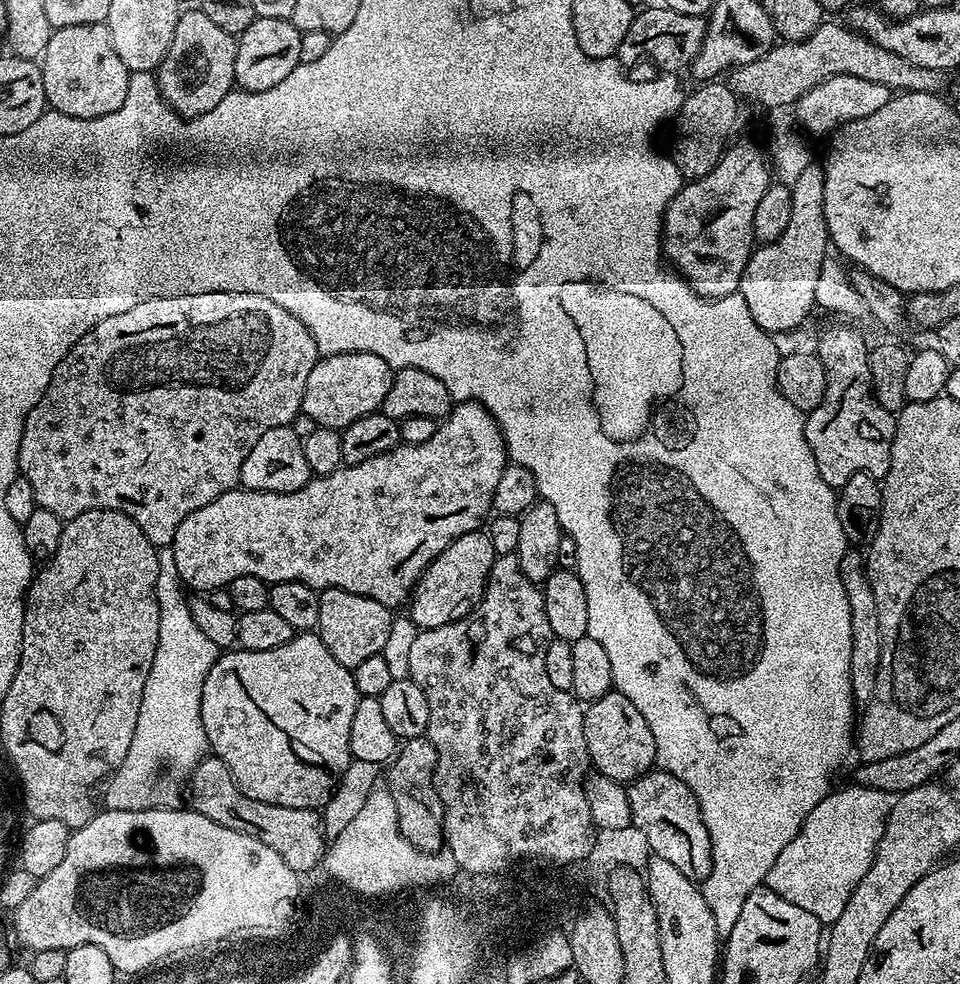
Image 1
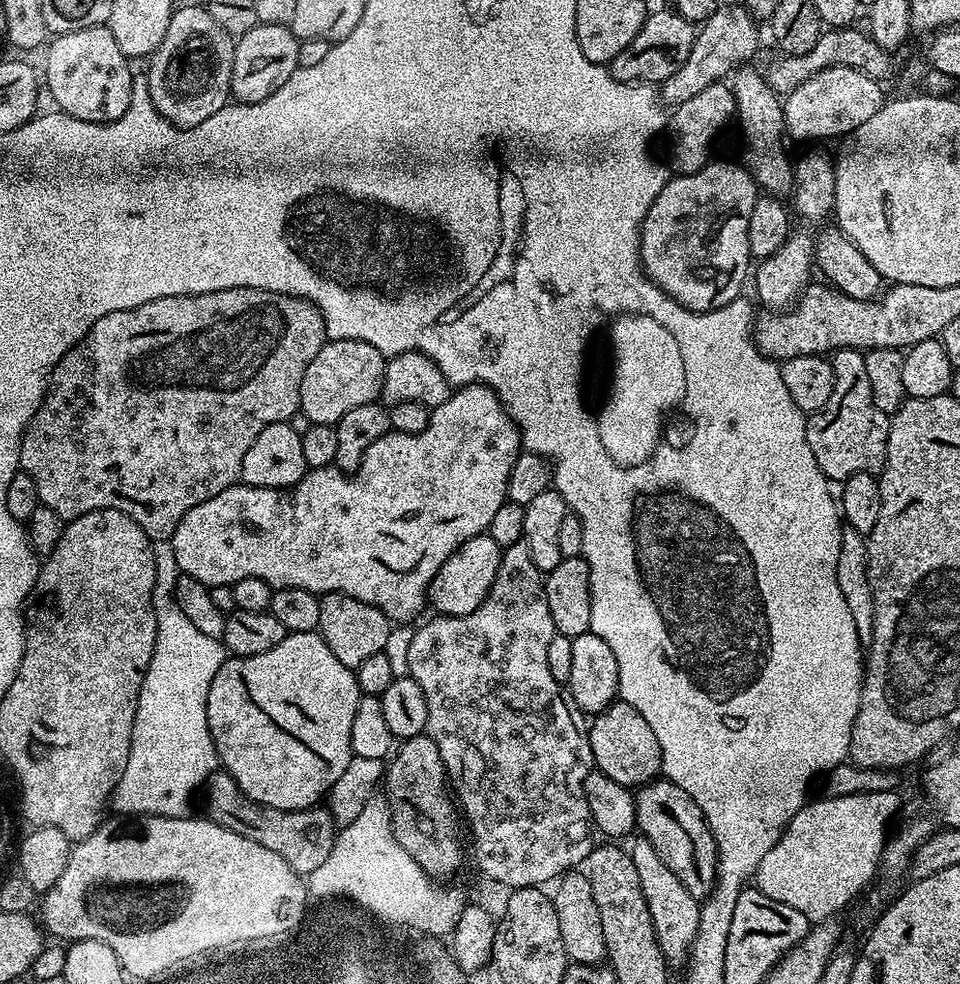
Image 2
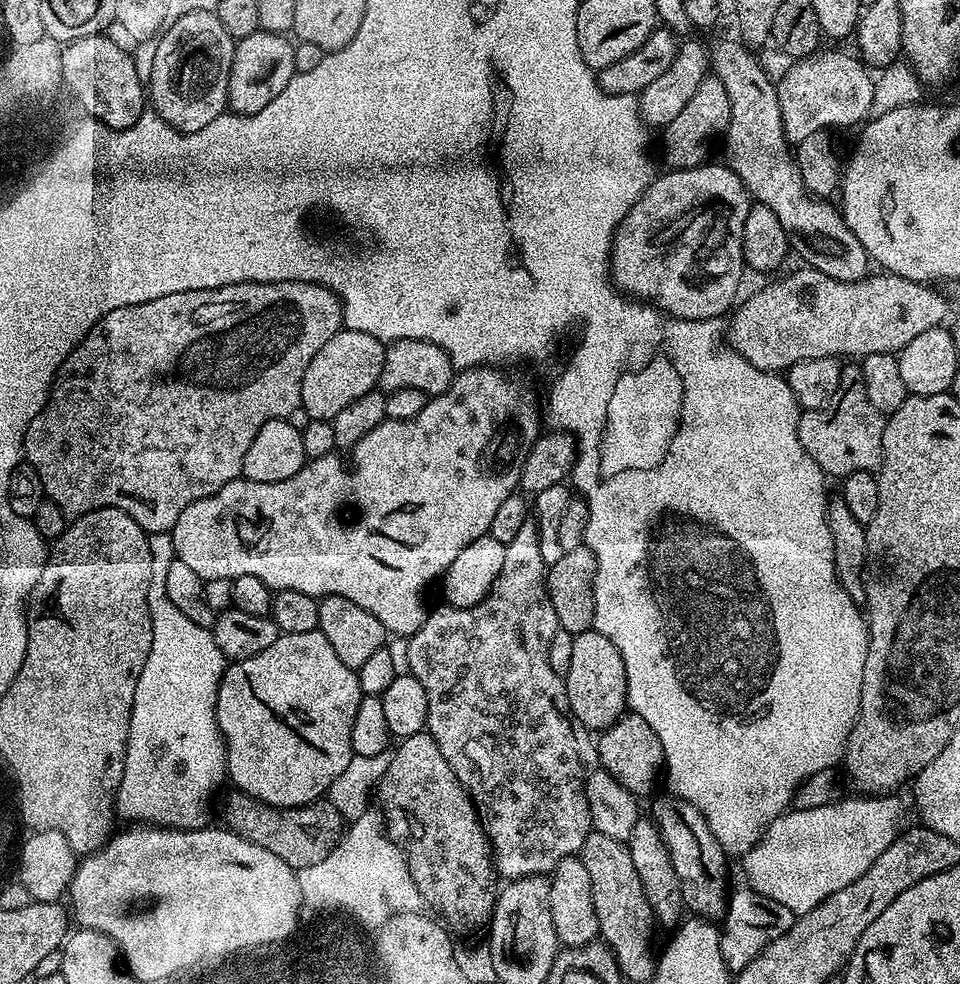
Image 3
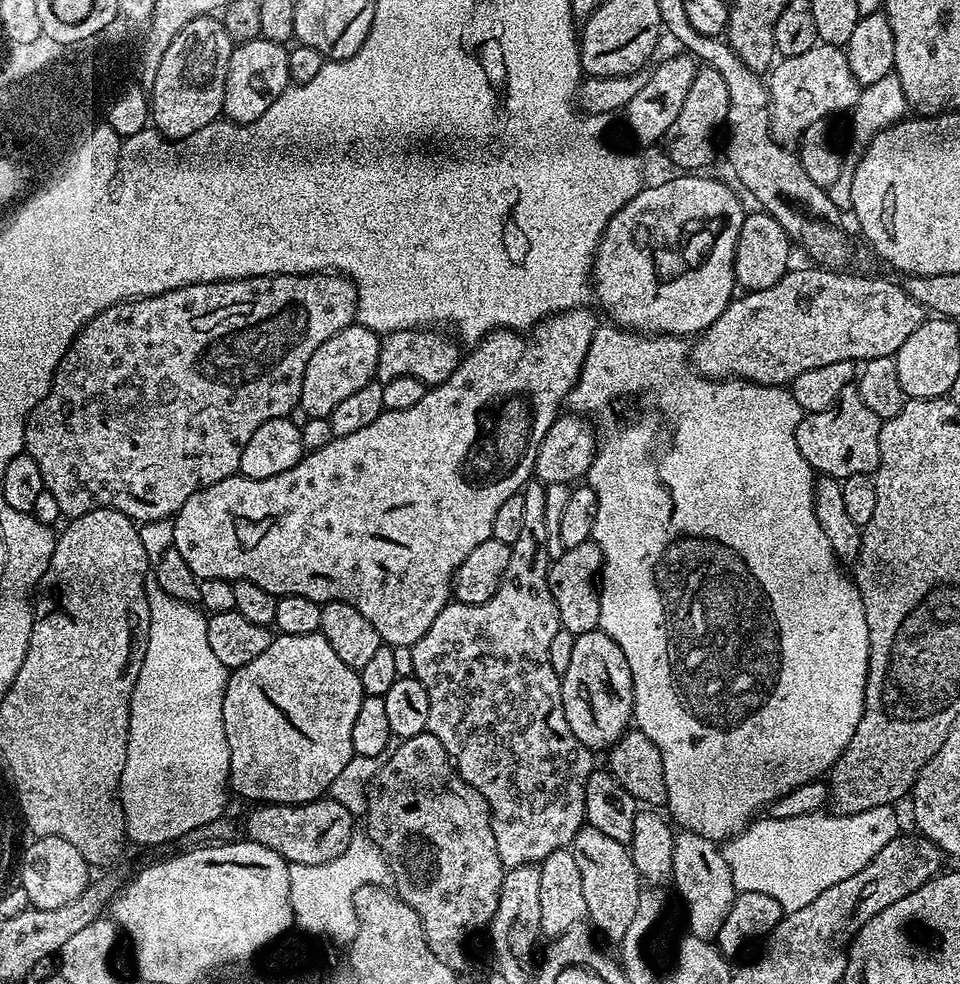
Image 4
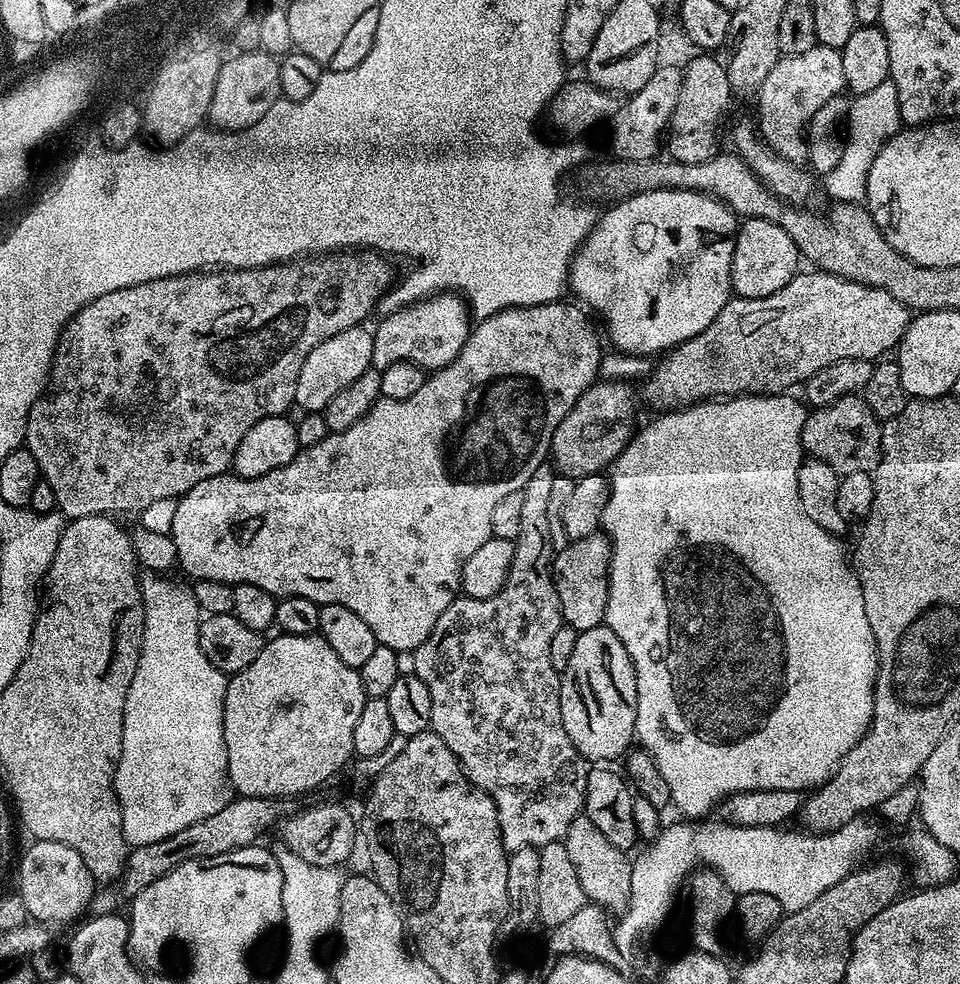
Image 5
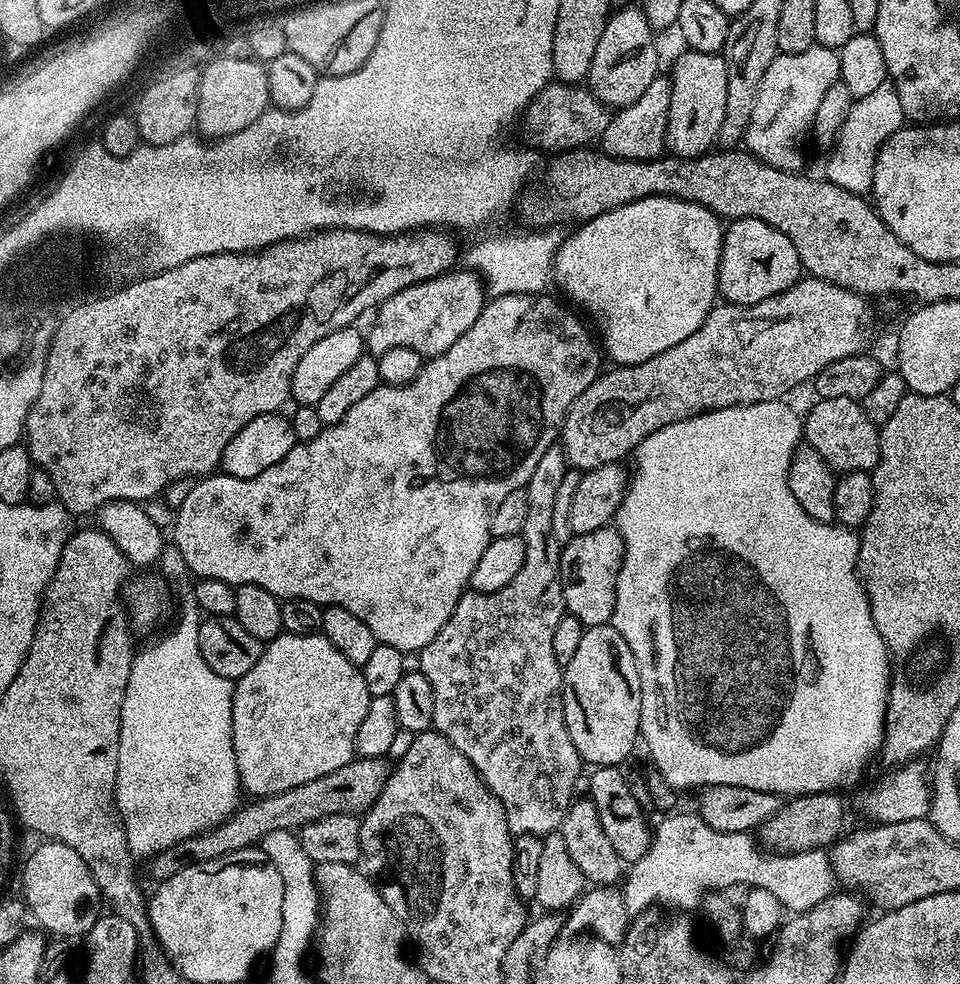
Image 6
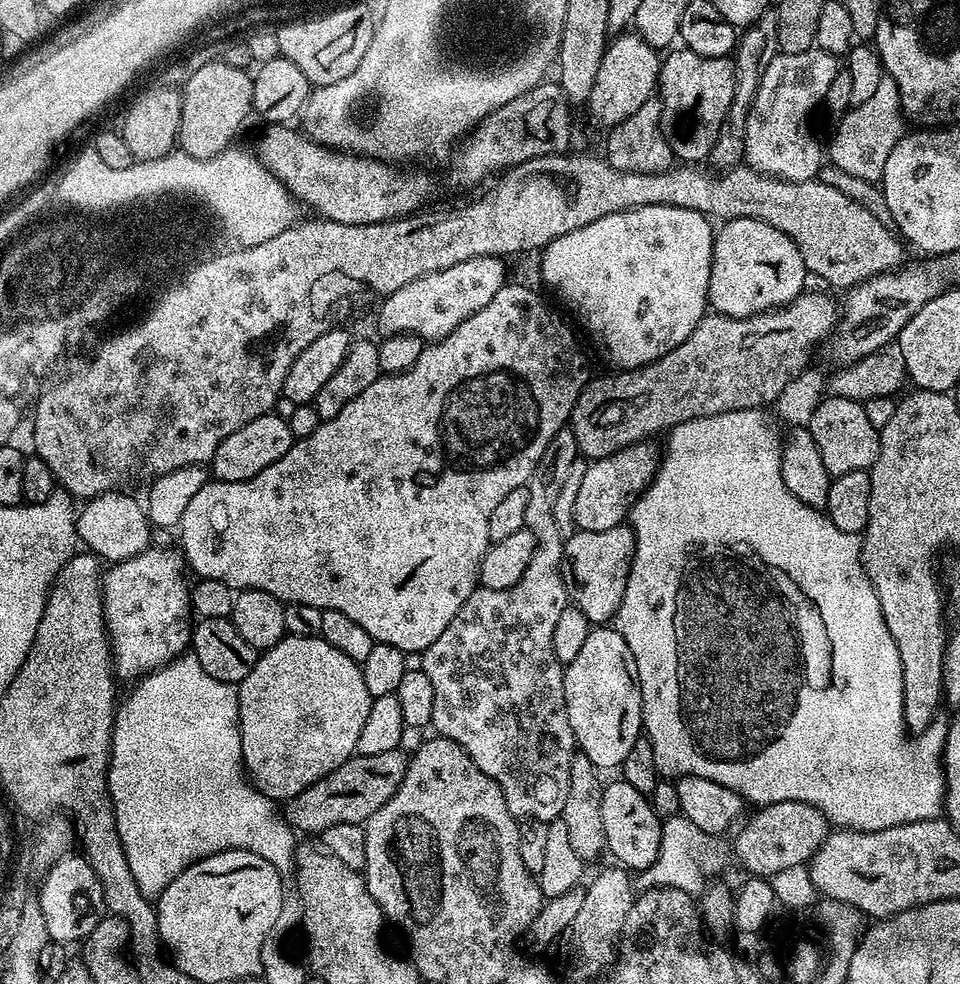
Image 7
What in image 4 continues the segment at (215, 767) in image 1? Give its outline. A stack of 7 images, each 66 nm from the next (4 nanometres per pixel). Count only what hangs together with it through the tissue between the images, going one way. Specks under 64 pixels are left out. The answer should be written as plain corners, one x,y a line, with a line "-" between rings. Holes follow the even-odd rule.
330,798
312,800
308,804
260,804
244,820
247,839
274,850
289,864
318,866
338,858
346,846
350,846
354,835
354,817
342,802

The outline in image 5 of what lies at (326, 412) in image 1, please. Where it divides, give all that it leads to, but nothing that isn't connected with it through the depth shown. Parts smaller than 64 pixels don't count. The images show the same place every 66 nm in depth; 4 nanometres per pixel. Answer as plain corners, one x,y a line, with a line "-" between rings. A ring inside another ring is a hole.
364,326
347,328
334,338
326,338
326,342
318,342
310,354
306,354
306,362
302,362
302,371
298,373
298,390
296,403
307,412
323,412
324,407
338,394
338,390
346,390
354,378
360,378
367,368
372,367
372,351
374,342
372,332

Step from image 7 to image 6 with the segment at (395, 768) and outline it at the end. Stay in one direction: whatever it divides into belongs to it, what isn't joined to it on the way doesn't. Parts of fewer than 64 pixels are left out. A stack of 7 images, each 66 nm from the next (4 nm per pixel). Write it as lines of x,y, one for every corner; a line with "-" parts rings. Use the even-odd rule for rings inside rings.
353,758
346,766
334,770
334,774
322,774
322,778
306,782
306,786
294,786
294,790
286,790
277,796
261,796
255,802
248,802
252,804
245,803
217,828
200,832
197,836
191,836
166,850
157,852
147,861
148,876
152,882
165,880
191,864
201,864
243,848
259,845
260,841
266,838
266,834
274,830
299,830
310,822
318,822
318,818
326,818
330,814
359,817
374,806
378,794
382,794
382,790
388,785
388,762
384,758

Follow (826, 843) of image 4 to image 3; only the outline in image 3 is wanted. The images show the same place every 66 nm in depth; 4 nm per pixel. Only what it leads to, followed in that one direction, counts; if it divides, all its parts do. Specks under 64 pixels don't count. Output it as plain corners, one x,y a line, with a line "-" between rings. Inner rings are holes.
856,794
853,797
853,800
841,798
841,800
834,802
830,806
818,806
814,810
792,808
787,812
783,812
764,831
764,837
749,852
744,853
742,857
744,876
748,879
745,880
747,887
752,888
758,894
766,894
766,898
774,898
774,902
782,902
782,906
786,906
786,910
790,910
795,916
805,916
810,910
814,910
814,906
826,902
826,898
830,898
832,894
838,894
838,890
850,886
850,882
858,882
858,878
862,878
862,874
866,874
866,870
870,870
870,866
874,866
874,858
878,858
878,854
882,854
882,850
886,850
886,846
890,846
896,841
896,837
902,831
902,825
900,825
899,795
885,794
883,796
870,796
867,794

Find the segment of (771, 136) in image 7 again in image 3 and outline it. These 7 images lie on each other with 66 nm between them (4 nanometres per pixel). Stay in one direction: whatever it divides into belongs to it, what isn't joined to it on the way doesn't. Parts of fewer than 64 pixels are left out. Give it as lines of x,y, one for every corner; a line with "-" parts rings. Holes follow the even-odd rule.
824,51
789,63
776,86
784,136
793,146
802,138
810,138
810,134
831,129
831,124
839,122
840,112
872,112
876,85
873,73
855,55

